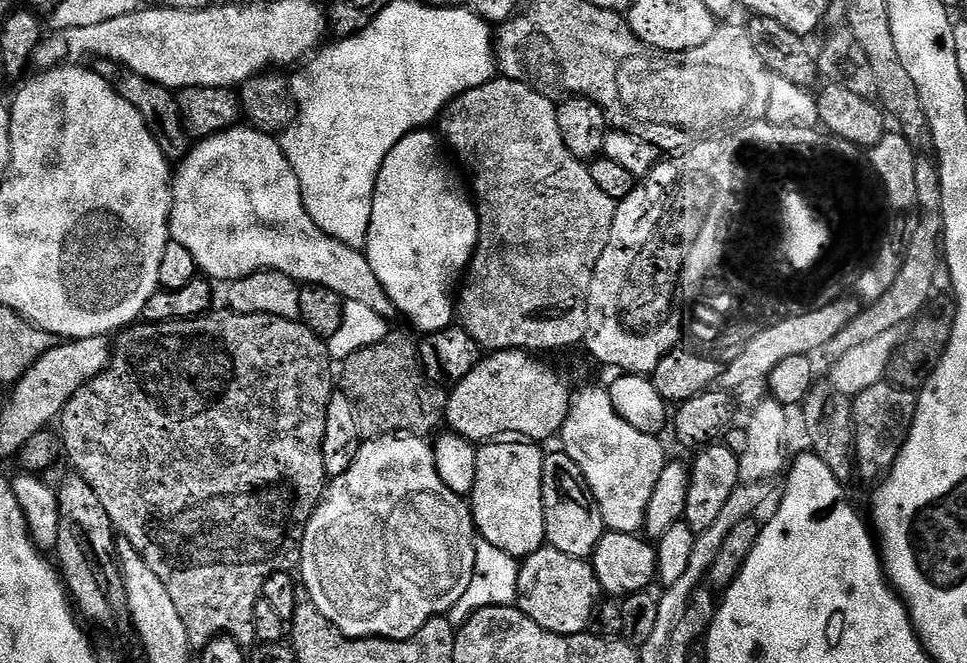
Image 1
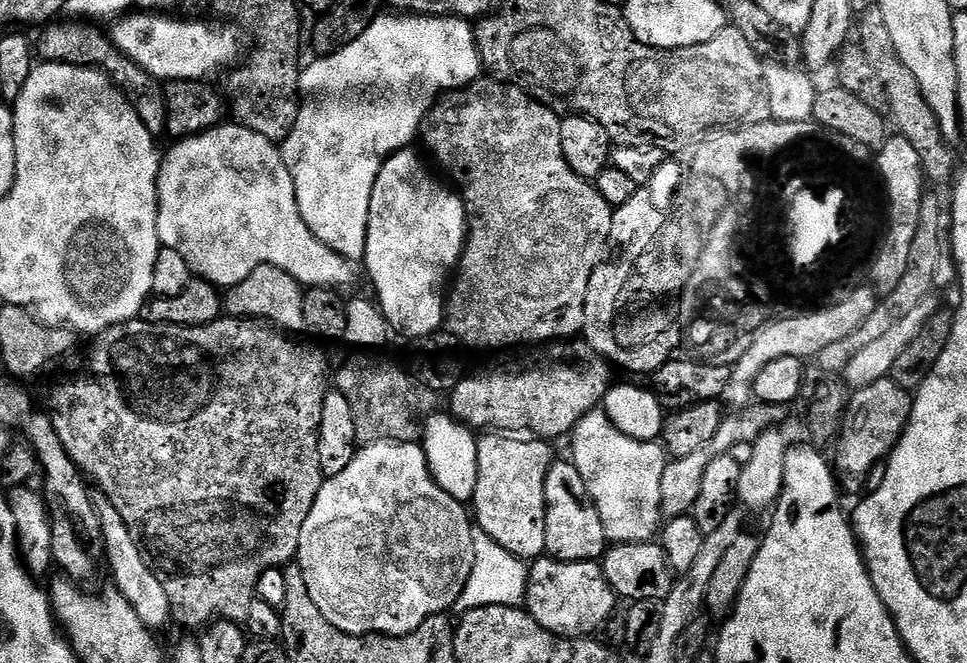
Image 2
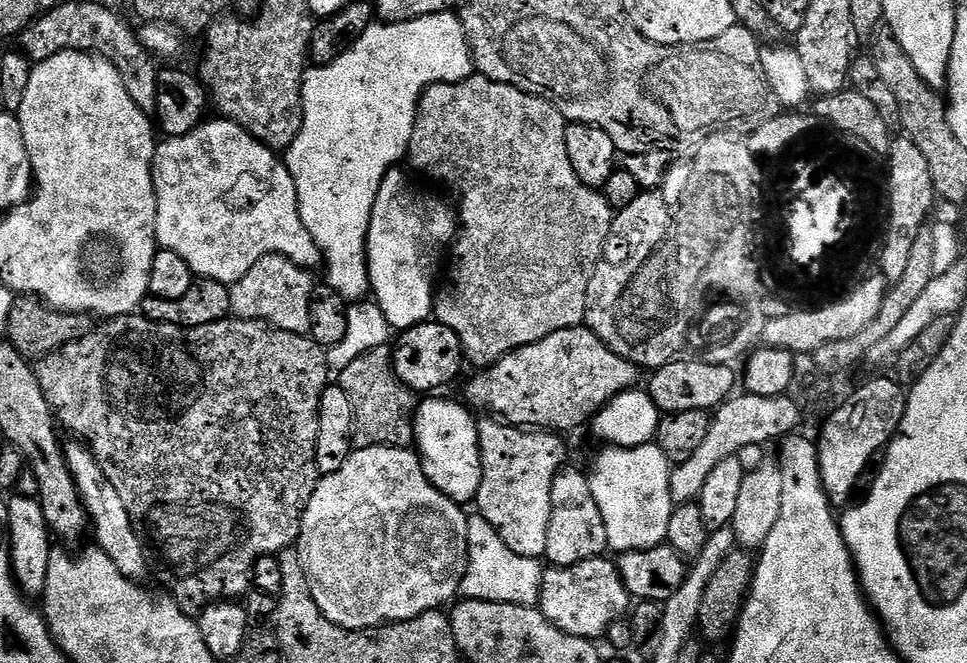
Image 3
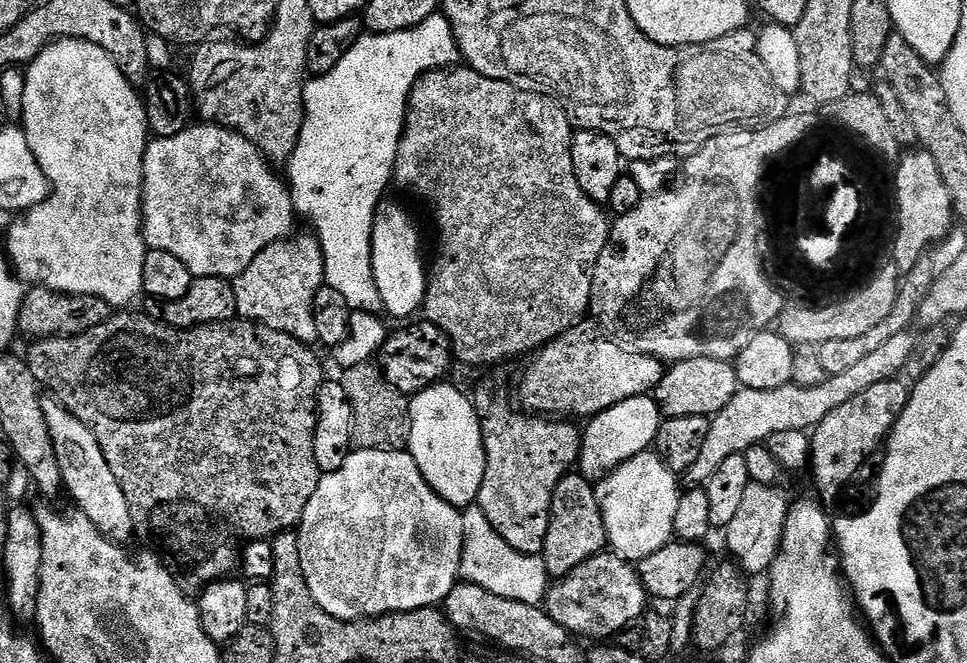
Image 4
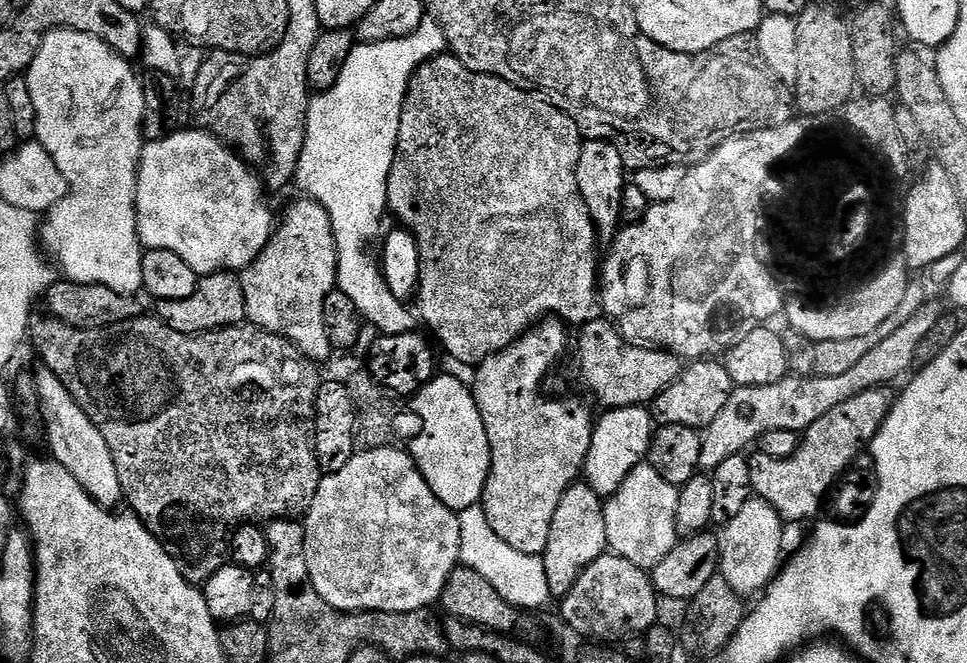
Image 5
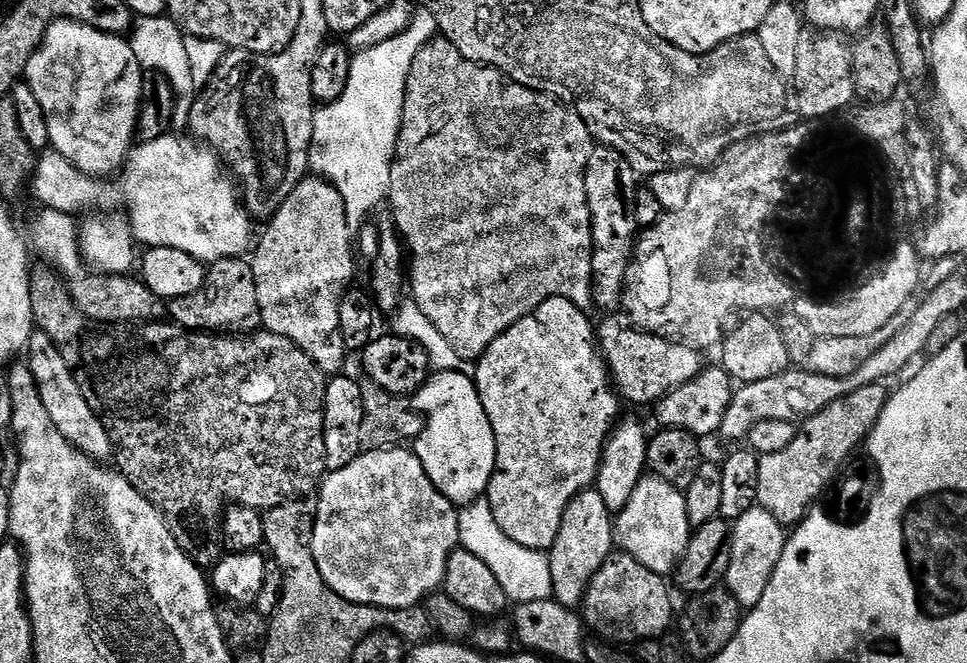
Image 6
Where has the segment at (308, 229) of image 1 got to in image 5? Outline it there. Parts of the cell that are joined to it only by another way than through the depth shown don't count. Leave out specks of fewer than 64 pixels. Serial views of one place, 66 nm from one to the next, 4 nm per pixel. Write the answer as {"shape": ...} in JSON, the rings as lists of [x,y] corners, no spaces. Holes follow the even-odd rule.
{"shape":[[[177,130],[161,140],[149,140],[140,153],[140,169],[136,175],[136,233],[140,235],[141,245],[151,250],[170,250],[170,254],[178,254],[190,270],[194,270],[197,277],[213,276],[216,272],[239,273],[249,268],[258,258],[258,254],[268,245],[274,231],[274,216],[272,220],[272,208],[268,205],[266,189],[257,173],[244,162],[243,156],[233,150],[223,140],[213,136],[211,132],[195,130],[196,132],[184,132]]]}

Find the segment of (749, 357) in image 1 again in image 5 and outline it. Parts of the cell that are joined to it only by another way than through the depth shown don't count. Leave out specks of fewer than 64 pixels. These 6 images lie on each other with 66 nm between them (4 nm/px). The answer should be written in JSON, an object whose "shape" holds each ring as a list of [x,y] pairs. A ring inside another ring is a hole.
{"shape":[[[896,258],[893,264],[888,264],[865,288],[860,288],[849,300],[836,304],[833,308],[812,307],[804,300],[789,300],[785,303],[783,315],[788,316],[787,327],[791,331],[810,338],[815,344],[822,342],[843,342],[846,338],[862,338],[878,330],[898,305],[902,303],[902,294],[906,294],[910,283],[910,272],[903,259]]]}

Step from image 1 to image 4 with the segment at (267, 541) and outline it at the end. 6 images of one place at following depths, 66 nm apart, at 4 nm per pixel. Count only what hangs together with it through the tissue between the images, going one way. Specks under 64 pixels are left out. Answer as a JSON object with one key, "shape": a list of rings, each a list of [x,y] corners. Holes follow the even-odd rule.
{"shape":[[[136,312],[130,313],[125,320],[118,320],[111,326],[95,328],[86,334],[52,336],[49,340],[35,341],[31,345],[33,348],[26,352],[26,359],[40,385],[47,391],[49,388],[52,391],[49,393],[59,400],[60,405],[74,414],[74,418],[90,426],[94,438],[98,438],[102,454],[106,454],[106,462],[110,462],[110,470],[114,478],[118,478],[122,494],[126,494],[135,535],[145,536],[169,568],[192,568],[182,576],[182,584],[189,593],[196,594],[208,584],[229,579],[239,569],[245,544],[251,540],[275,538],[299,525],[306,502],[310,502],[314,490],[318,490],[322,475],[318,462],[314,462],[314,430],[316,395],[326,379],[326,373],[309,345],[298,342],[298,338],[290,338],[290,334],[270,330],[270,326],[265,324],[255,324],[253,320],[237,318],[223,320],[220,324],[201,324],[195,328],[172,328],[163,319],[151,320]]]}

